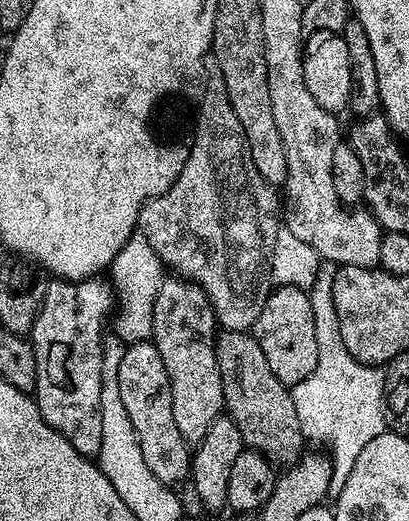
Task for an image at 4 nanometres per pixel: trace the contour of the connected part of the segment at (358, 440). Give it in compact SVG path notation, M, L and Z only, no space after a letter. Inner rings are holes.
M319 262L316 281L308 288L308 294L312 301L312 321L316 321L316 369L300 381L300 385L292 388L290 396L296 405L296 417L300 417L300 429L303 440L314 443L323 443L327 447L330 460L331 477L330 490L337 493L344 489L344 481L348 481L348 473L352 473L352 465L356 465L356 457L364 450L364 445L372 441L372 437L380 437L380 433L386 430L384 421L384 377L382 371L376 367L369 367L367 363L356 361L352 353L348 353L344 345L344 337L340 337L340 321L336 317L336 305L332 301L332 281L336 277L339 264Z

